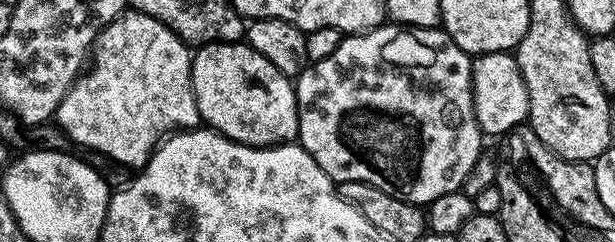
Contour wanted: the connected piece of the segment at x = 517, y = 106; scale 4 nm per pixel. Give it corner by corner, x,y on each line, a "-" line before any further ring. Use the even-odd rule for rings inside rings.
485,52
471,61
471,89
475,117
488,137
502,138
527,120
529,94
519,64
511,52

